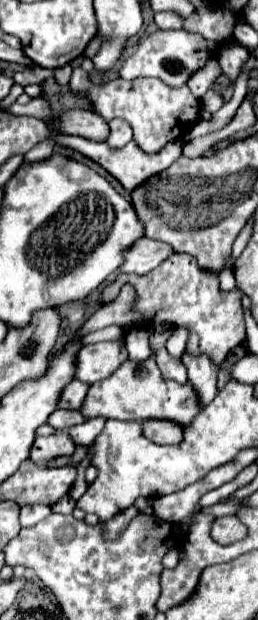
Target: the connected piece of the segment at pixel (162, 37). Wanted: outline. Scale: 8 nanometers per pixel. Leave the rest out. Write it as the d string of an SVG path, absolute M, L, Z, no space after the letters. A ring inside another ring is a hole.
M181 29L181 31L155 31L139 43L139 49L131 57L127 57L123 61L119 75L127 81L133 81L137 77L157 77L165 85L179 89L179 87L187 85L187 81L191 79L193 73L203 69L213 57L219 57L221 51L229 49L235 43L237 41L233 37L229 37L225 41L209 41L209 39L201 37L199 33L191 33L185 29Z

